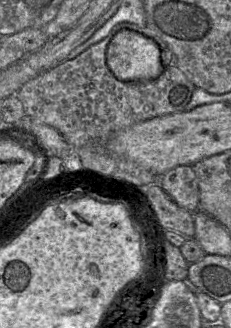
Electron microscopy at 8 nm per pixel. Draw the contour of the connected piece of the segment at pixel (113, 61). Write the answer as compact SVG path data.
M129 29L117 32L106 50L106 64L120 81L147 81L163 72L160 46Z

